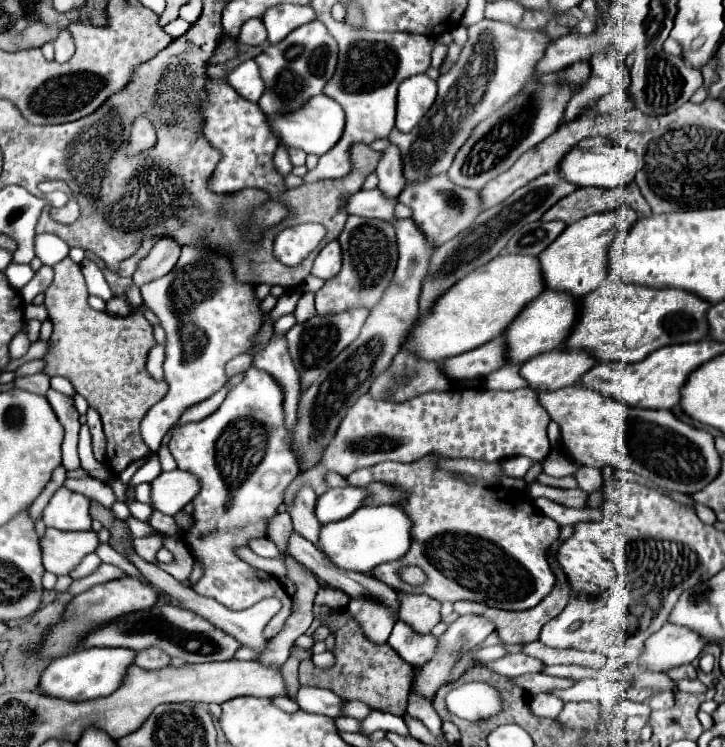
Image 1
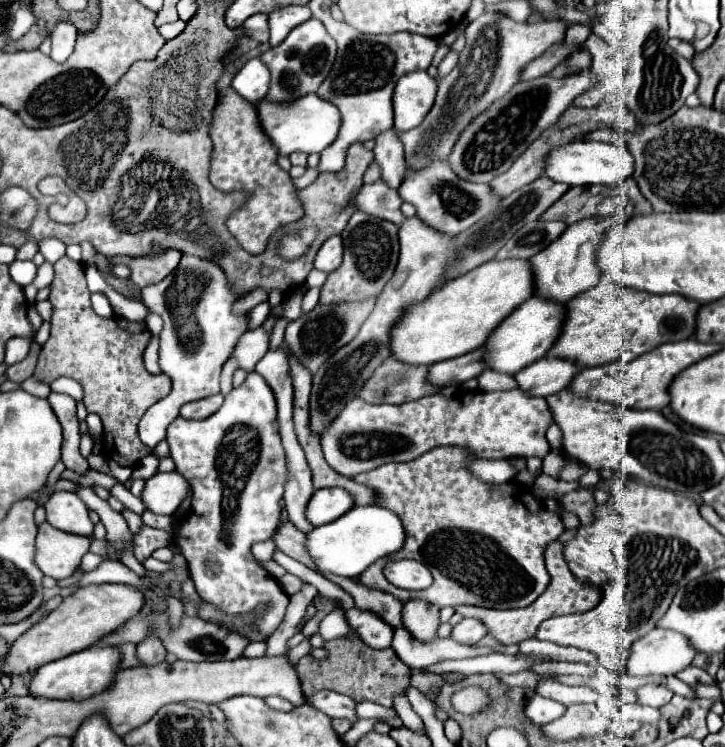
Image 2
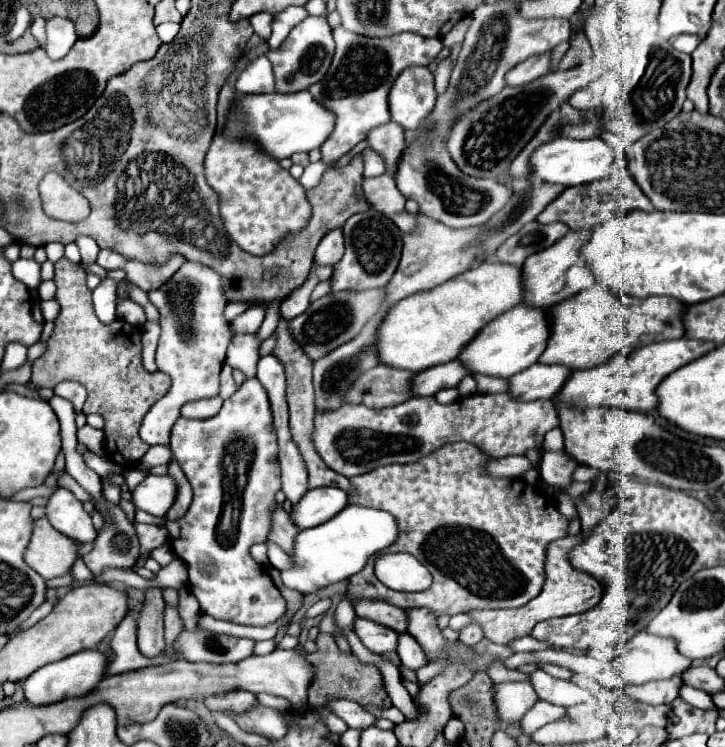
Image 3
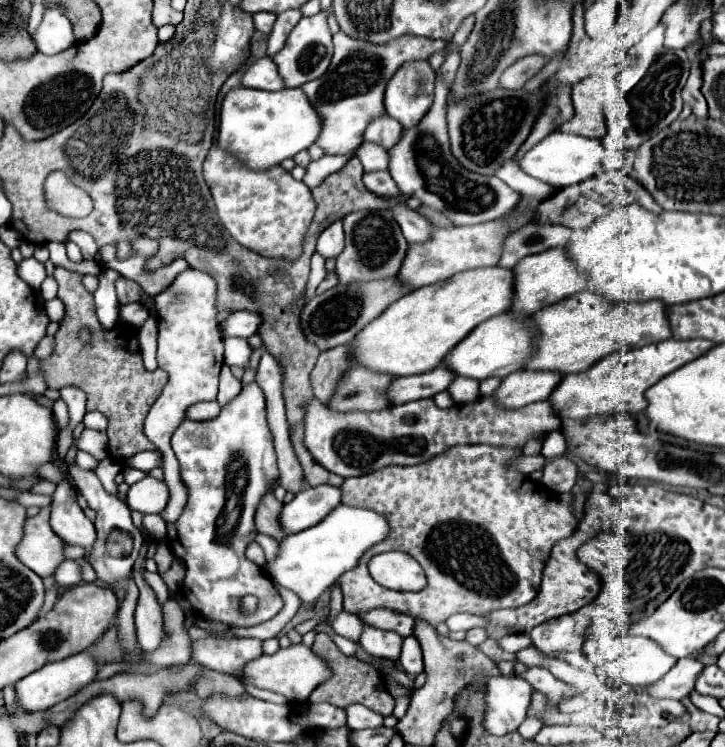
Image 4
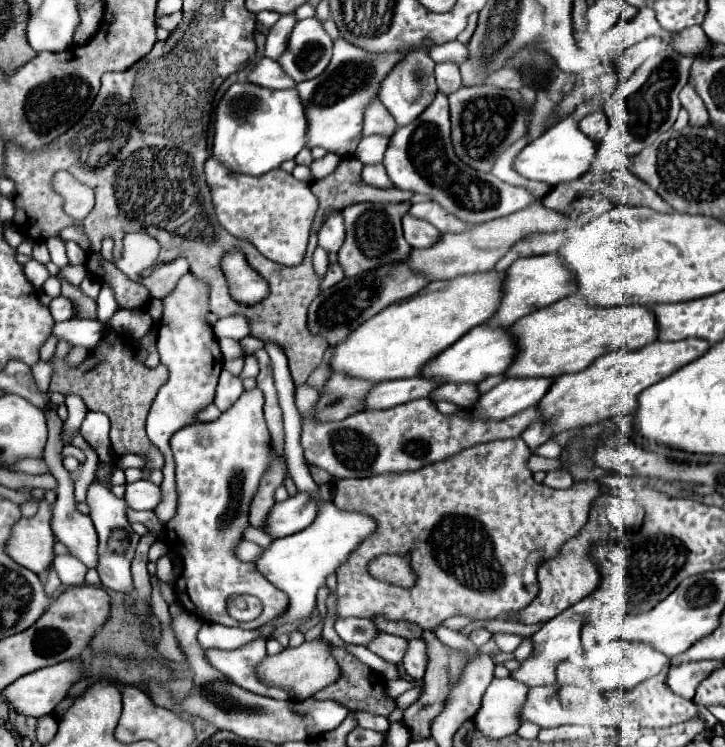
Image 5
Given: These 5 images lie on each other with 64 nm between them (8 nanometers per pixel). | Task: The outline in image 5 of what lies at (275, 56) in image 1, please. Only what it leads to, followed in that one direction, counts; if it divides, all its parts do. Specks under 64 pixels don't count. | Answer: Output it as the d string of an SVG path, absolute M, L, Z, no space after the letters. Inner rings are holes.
M314 16L314 18L306 18L300 20L288 40L288 48L284 50L284 54L278 58L278 64L284 68L284 72L298 84L304 80L312 80L316 76L320 76L326 66L330 64L332 58L332 38L326 34L322 22Z

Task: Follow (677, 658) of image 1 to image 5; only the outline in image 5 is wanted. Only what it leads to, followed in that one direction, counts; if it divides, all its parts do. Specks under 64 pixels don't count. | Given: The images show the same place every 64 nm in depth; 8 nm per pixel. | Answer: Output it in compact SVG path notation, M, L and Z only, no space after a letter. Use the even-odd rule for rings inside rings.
M614 640L606 646L596 646L590 652L590 676L594 680L596 690L618 690L618 688L634 688L640 682L660 674L670 666L670 658L662 652L654 650L646 642L628 642L628 640Z

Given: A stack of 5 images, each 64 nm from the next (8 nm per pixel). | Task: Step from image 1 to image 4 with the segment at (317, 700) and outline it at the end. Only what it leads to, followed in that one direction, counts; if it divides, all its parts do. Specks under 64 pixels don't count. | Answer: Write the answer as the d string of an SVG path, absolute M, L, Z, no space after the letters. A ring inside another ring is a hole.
M350 704L344 708L344 712L346 712L346 724L350 730L382 726L382 716L362 704Z

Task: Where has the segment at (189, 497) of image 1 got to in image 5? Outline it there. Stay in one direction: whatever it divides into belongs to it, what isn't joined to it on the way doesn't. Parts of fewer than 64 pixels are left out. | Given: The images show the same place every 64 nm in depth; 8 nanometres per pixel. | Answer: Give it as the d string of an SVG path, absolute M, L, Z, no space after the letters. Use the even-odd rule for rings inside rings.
M138 480L138 482L126 484L124 498L132 510L154 510L162 500L162 492L160 492L160 486L152 484L150 480Z

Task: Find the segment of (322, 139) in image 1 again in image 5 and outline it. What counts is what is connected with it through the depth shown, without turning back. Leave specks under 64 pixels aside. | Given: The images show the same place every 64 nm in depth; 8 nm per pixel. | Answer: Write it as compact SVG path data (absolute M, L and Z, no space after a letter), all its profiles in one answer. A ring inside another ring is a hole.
M234 84L216 108L212 154L230 170L260 176L292 160L308 142L308 118L296 88L270 90L256 84Z

